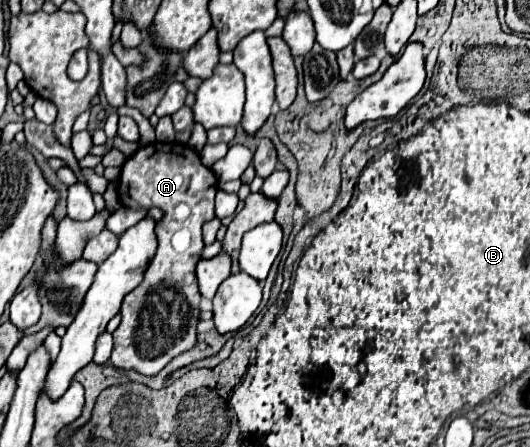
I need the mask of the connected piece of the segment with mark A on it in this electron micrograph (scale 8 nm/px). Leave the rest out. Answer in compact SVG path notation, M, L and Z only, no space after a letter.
M153 142L139 148L121 170L119 200L127 208L161 208L163 220L155 226L157 254L149 262L143 282L129 292L129 298L121 306L121 324L113 332L115 348L111 362L121 370L137 370L145 376L159 374L165 364L185 350L191 350L197 342L197 318L199 318L199 288L195 278L195 266L203 250L201 226L215 218L217 176L211 168L203 166L199 154L187 144L179 142Z

